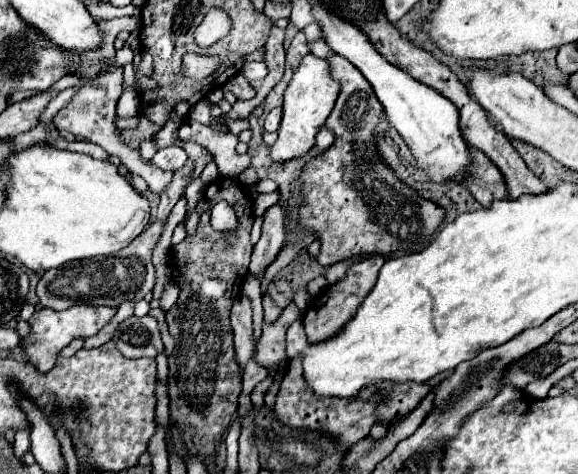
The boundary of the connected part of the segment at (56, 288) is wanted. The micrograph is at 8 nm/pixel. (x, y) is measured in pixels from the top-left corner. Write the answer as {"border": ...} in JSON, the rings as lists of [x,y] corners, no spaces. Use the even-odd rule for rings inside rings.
{"border":[[[188,159],[184,167],[174,171],[172,183],[160,193],[160,205],[158,205],[158,221],[150,225],[142,235],[138,235],[128,247],[118,251],[116,255],[108,257],[94,257],[94,259],[82,259],[74,263],[66,263],[62,267],[50,269],[42,275],[36,293],[40,297],[40,303],[50,309],[66,309],[72,305],[108,305],[108,307],[118,307],[124,301],[136,301],[144,299],[156,283],[156,273],[152,265],[152,249],[158,243],[164,223],[168,219],[170,209],[176,205],[176,201],[182,197],[182,191],[190,183],[190,175],[194,171],[194,161]],[[142,253],[142,255],[140,255]]]}

